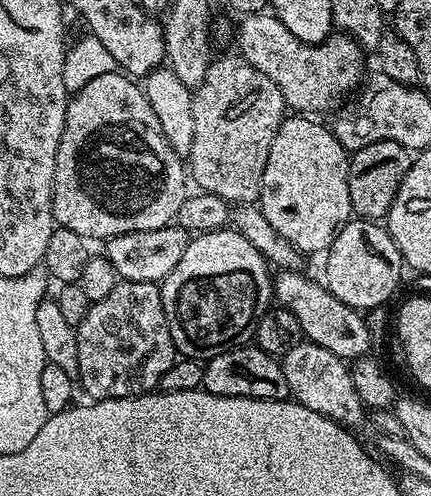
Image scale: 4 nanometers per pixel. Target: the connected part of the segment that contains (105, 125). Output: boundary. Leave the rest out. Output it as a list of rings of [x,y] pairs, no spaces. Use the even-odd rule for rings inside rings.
[[[121,72],[98,76],[91,80],[81,91],[74,93],[68,99],[65,108],[65,123],[63,124],[63,136],[59,140],[59,152],[55,160],[55,180],[53,181],[53,221],[57,226],[67,228],[71,232],[79,232],[86,240],[101,238],[108,240],[120,234],[130,234],[131,232],[147,232],[155,228],[163,228],[170,225],[176,219],[179,212],[179,204],[183,204],[187,193],[184,184],[187,177],[187,166],[182,155],[177,154],[167,144],[167,136],[163,136],[163,128],[159,124],[159,116],[151,112],[151,104],[147,104],[147,96],[140,85],[137,86],[132,77]]]

